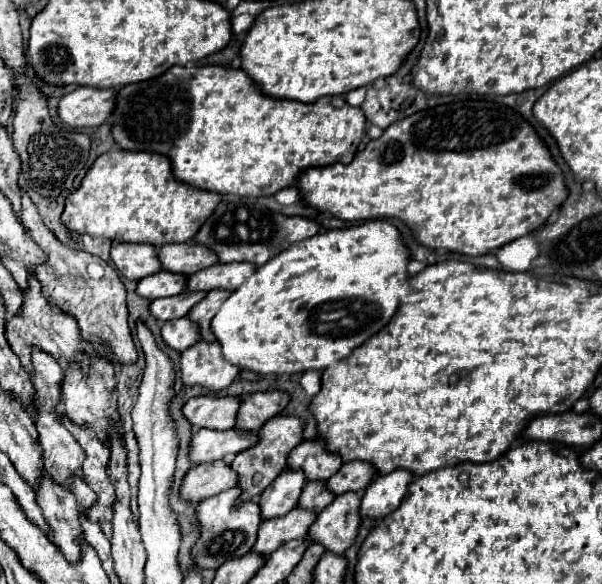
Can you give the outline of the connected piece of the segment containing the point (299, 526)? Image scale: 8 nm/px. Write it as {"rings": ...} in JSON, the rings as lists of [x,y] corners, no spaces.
{"rings":[[[296,507],[282,517],[266,519],[258,531],[258,541],[254,545],[254,551],[262,555],[270,555],[278,547],[282,547],[286,541],[304,537],[310,525],[316,521],[316,517],[318,517],[318,511]]]}

